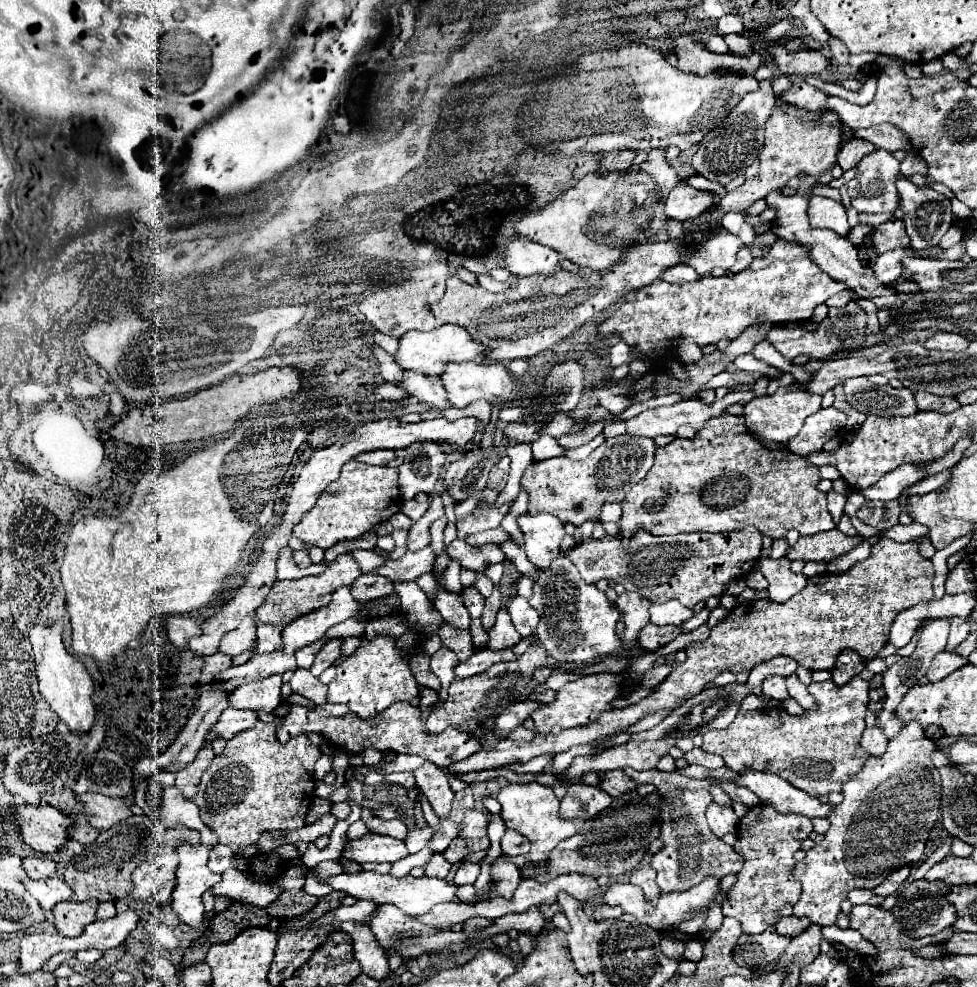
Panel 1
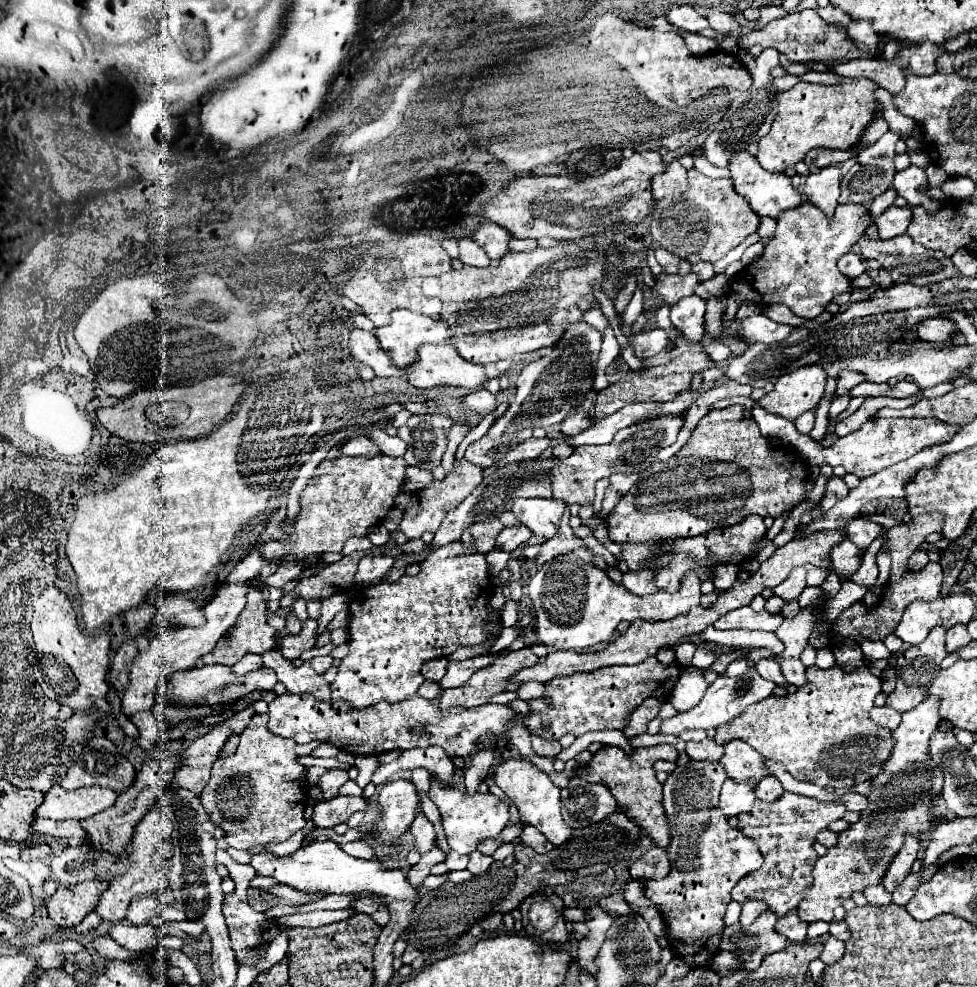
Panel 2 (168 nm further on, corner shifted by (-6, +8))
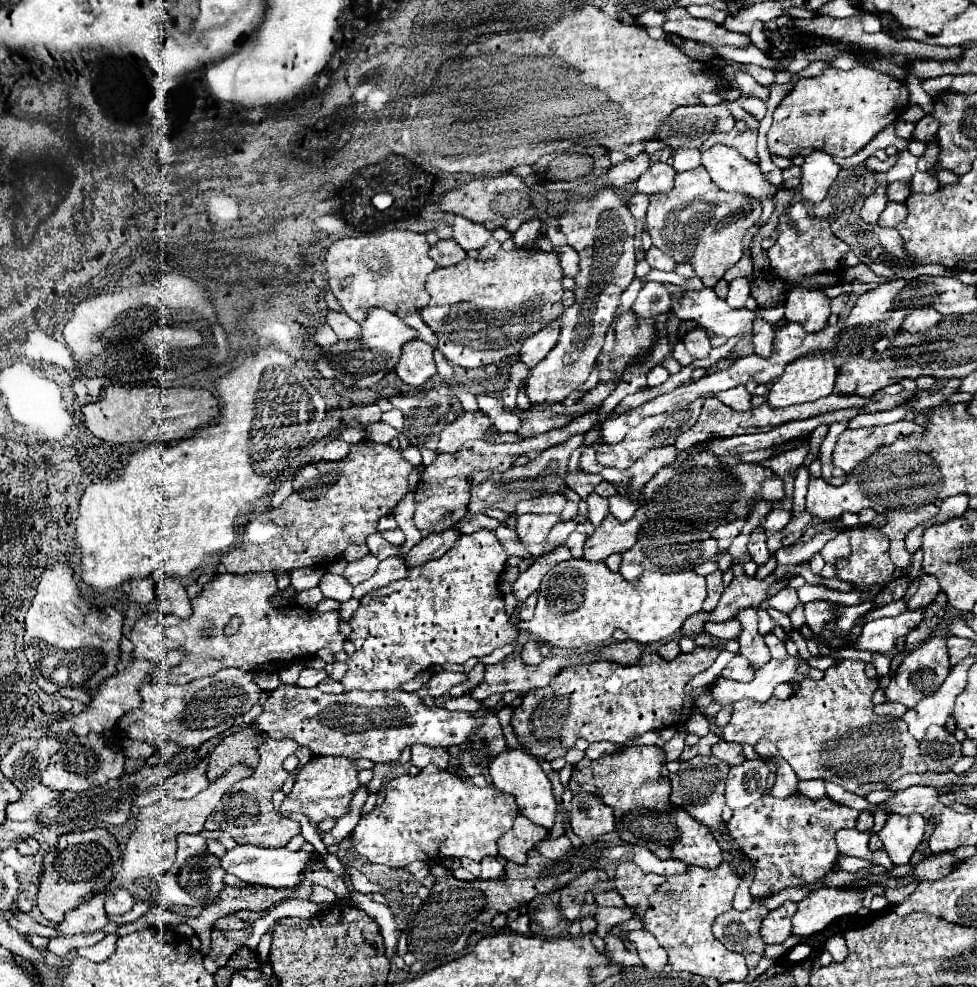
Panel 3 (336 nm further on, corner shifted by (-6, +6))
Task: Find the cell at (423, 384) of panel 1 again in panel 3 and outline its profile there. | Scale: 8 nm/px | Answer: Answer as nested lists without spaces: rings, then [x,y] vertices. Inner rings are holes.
[[[327,311],[327,323],[333,327],[333,331],[337,333],[339,339],[353,339],[357,337],[357,329],[359,323],[355,323],[353,319],[349,319],[343,311]]]

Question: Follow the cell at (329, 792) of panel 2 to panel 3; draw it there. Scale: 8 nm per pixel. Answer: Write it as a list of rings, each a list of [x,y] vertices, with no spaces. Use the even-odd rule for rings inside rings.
[[[313,755],[297,775],[291,793],[285,795],[283,803],[279,805],[279,813],[283,817],[289,817],[291,813],[301,813],[313,819],[315,823],[325,821],[329,817],[341,819],[345,813],[349,813],[351,797],[359,787],[357,775],[359,775],[359,769],[355,767],[353,759],[333,757],[333,755]]]

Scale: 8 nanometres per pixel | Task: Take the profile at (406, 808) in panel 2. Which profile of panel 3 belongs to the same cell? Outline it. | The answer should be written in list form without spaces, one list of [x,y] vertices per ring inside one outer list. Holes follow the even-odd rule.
[[[435,765],[421,769],[419,775],[397,775],[385,787],[385,801],[377,805],[367,817],[359,821],[353,831],[353,849],[369,859],[371,863],[381,863],[387,867],[407,867],[413,861],[433,863],[439,857],[469,857],[481,861],[483,857],[497,857],[497,841],[511,827],[519,815],[513,795],[501,793],[497,787],[477,787],[473,783],[461,781],[455,773],[443,771]]]

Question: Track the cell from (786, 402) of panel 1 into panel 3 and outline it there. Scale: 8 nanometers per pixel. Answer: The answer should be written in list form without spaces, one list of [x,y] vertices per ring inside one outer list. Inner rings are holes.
[[[811,351],[803,357],[799,357],[797,361],[791,361],[785,367],[783,375],[771,387],[771,393],[767,397],[767,405],[771,405],[771,407],[789,407],[789,405],[805,403],[805,401],[817,401],[817,399],[827,397],[827,395],[833,393],[835,379],[837,379],[837,367],[835,367],[833,353],[831,351],[825,351],[825,353]]]

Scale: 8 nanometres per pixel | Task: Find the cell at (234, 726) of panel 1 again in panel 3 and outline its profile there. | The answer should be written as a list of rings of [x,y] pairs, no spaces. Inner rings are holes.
[[[201,761],[191,771],[177,773],[177,775],[171,775],[169,779],[161,781],[159,789],[169,799],[191,799],[191,797],[195,797],[195,793],[205,789],[205,785],[209,785],[205,771],[207,771],[207,761]]]

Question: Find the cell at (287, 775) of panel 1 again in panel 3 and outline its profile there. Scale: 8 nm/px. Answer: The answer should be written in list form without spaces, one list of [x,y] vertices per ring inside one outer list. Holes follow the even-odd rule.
[[[269,739],[259,747],[261,759],[259,765],[253,773],[253,777],[243,779],[233,785],[233,789],[225,795],[225,801],[217,805],[213,811],[213,817],[205,821],[207,831],[227,831],[237,843],[255,843],[255,845],[265,845],[265,847],[285,847],[299,831],[301,825],[297,821],[289,821],[287,817],[281,817],[271,803],[271,797],[281,785],[287,781],[289,773],[283,769],[283,761],[295,753],[299,745],[293,739],[279,739],[273,741]]]

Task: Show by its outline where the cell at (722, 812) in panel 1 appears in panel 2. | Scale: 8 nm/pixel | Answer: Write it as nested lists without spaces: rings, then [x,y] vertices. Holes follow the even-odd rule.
[[[727,779],[723,783],[721,795],[719,795],[719,809],[727,817],[733,817],[733,815],[749,811],[749,807],[755,801],[755,795],[753,795],[755,785],[757,783],[741,783],[739,785],[739,783],[731,783],[731,779]]]

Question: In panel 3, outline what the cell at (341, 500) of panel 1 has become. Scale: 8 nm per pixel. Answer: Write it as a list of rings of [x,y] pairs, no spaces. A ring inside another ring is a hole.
[[[361,441],[349,447],[349,455],[341,461],[313,461],[305,465],[293,481],[293,493],[277,507],[254,515],[245,525],[242,543],[221,555],[221,565],[229,573],[245,575],[251,571],[293,571],[297,567],[321,565],[339,559],[343,551],[353,543],[365,543],[371,533],[377,531],[377,523],[383,515],[389,515],[393,507],[407,495],[407,475],[413,465],[393,447],[385,443]]]

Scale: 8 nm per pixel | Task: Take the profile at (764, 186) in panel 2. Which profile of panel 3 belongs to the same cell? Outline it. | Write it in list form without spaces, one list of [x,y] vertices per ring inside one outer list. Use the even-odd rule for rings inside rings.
[[[713,145],[711,149],[703,151],[701,165],[707,169],[713,183],[717,183],[721,189],[729,193],[739,191],[759,201],[765,201],[767,197],[773,197],[777,191],[777,187],[765,181],[765,177],[759,171],[759,165],[747,161],[731,147]]]

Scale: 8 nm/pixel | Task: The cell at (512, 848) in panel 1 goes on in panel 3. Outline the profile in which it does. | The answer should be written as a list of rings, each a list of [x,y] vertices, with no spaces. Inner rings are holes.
[[[563,835],[563,837],[555,839],[555,841],[551,841],[551,839],[541,841],[541,845],[537,845],[537,849],[539,849],[539,853],[541,853],[543,857],[547,857],[547,859],[561,859],[561,857],[567,855],[569,851],[573,851],[573,845],[571,845],[569,837]]]

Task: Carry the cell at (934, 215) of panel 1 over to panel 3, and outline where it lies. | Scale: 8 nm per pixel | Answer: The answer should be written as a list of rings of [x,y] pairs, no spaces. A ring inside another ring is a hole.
[[[907,147],[899,149],[895,165],[887,171],[887,181],[889,183],[893,183],[893,181],[911,181],[915,171],[917,171],[917,157],[911,155],[911,151]]]

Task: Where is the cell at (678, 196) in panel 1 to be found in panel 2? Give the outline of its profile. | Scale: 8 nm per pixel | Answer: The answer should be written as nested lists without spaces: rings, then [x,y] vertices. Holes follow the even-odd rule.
[[[679,161],[669,163],[665,173],[661,173],[661,175],[657,175],[657,179],[653,179],[655,199],[663,199],[665,195],[669,195],[673,191],[685,191],[687,187],[689,187],[687,169]]]

